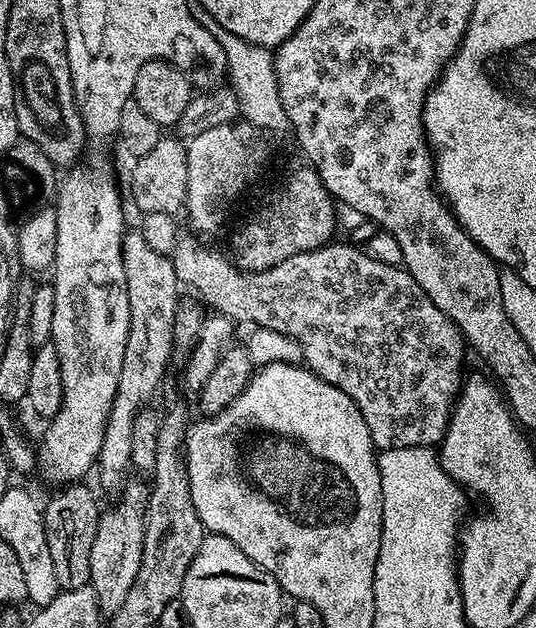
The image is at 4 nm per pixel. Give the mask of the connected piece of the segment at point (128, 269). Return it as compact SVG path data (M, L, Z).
M139 231L124 232L123 262L129 299L129 335L125 339L125 356L121 359L117 395L113 395L113 407L105 425L105 439L101 441L101 451L97 458L98 488L115 494L127 484L127 469L132 468L133 419L152 404L151 396L158 391L159 384L167 373L167 364L175 349L173 319L181 303L181 286L174 273L172 258L153 251L153 247L149 247Z

